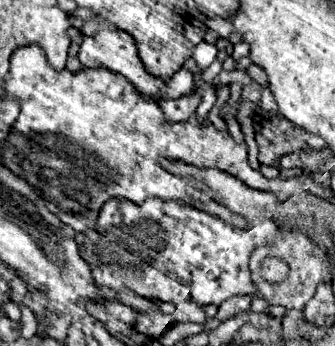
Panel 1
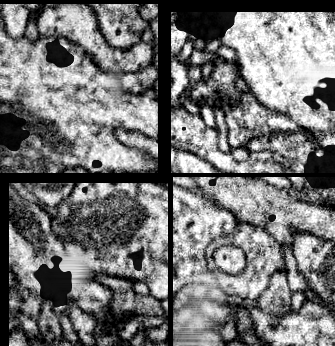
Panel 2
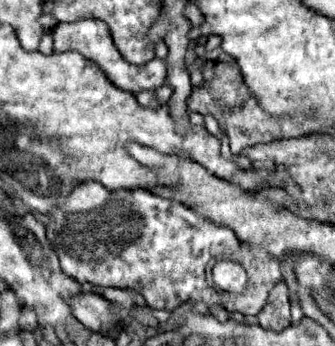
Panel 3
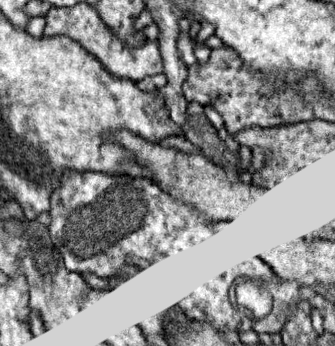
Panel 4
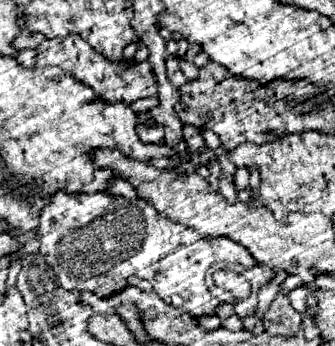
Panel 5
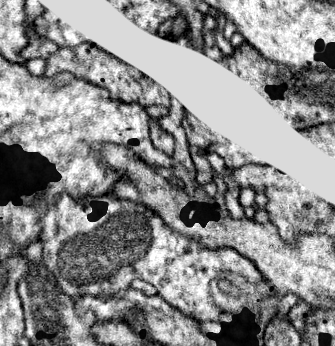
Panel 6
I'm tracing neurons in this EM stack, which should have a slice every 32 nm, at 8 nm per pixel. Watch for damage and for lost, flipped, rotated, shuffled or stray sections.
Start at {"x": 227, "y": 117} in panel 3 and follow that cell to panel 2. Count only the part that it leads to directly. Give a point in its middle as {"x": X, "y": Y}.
{"x": 246, "y": 118}

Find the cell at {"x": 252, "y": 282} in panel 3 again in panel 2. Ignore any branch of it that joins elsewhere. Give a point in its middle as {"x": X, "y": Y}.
{"x": 263, "y": 256}

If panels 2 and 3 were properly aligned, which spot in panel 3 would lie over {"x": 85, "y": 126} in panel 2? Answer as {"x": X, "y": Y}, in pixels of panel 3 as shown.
{"x": 100, "y": 142}

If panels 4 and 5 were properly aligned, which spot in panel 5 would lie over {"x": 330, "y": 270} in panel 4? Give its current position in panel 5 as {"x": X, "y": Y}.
{"x": 304, "y": 247}

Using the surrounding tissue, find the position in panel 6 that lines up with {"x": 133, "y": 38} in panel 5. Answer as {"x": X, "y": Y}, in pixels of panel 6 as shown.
{"x": 171, "y": 13}

